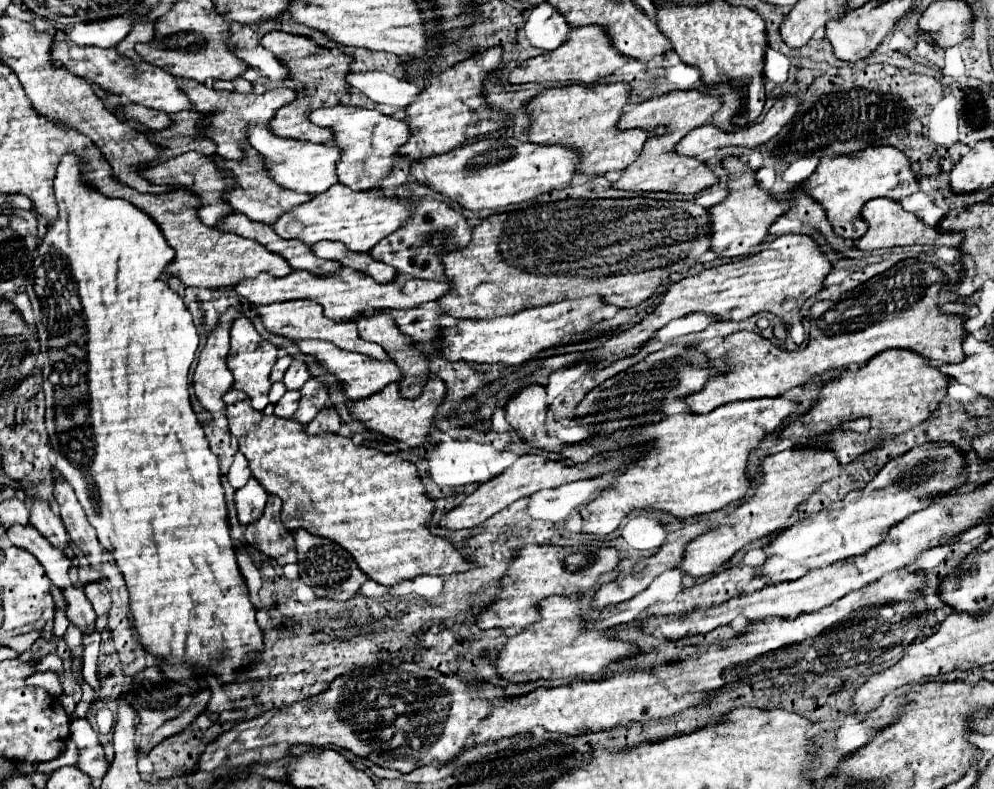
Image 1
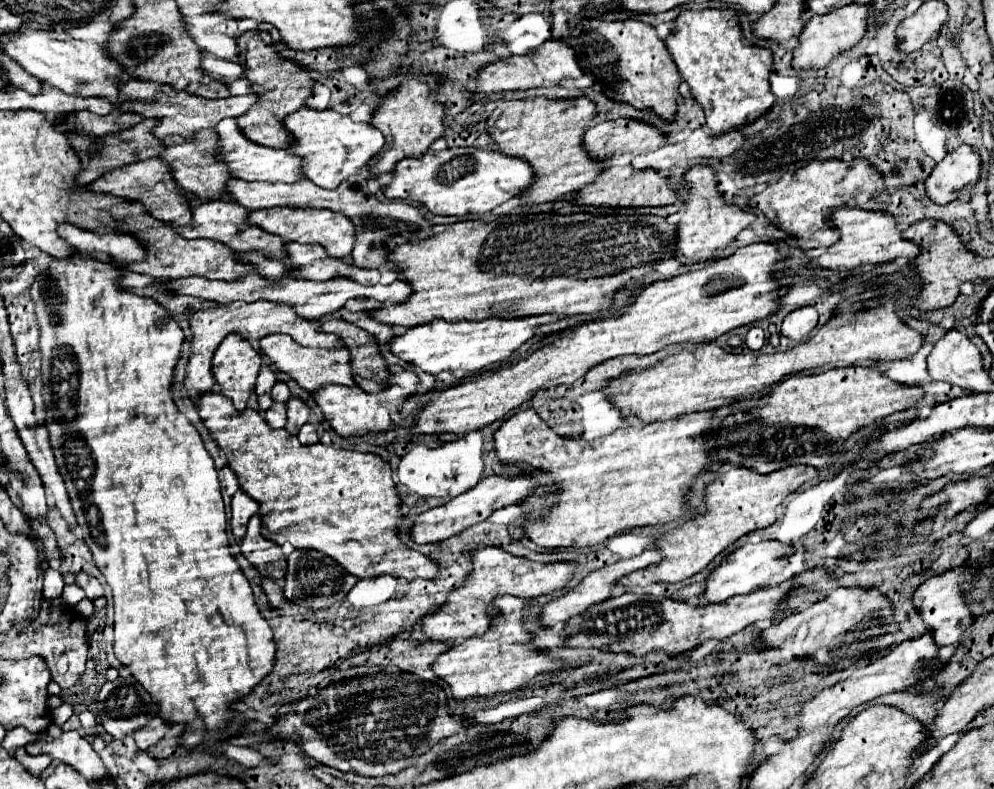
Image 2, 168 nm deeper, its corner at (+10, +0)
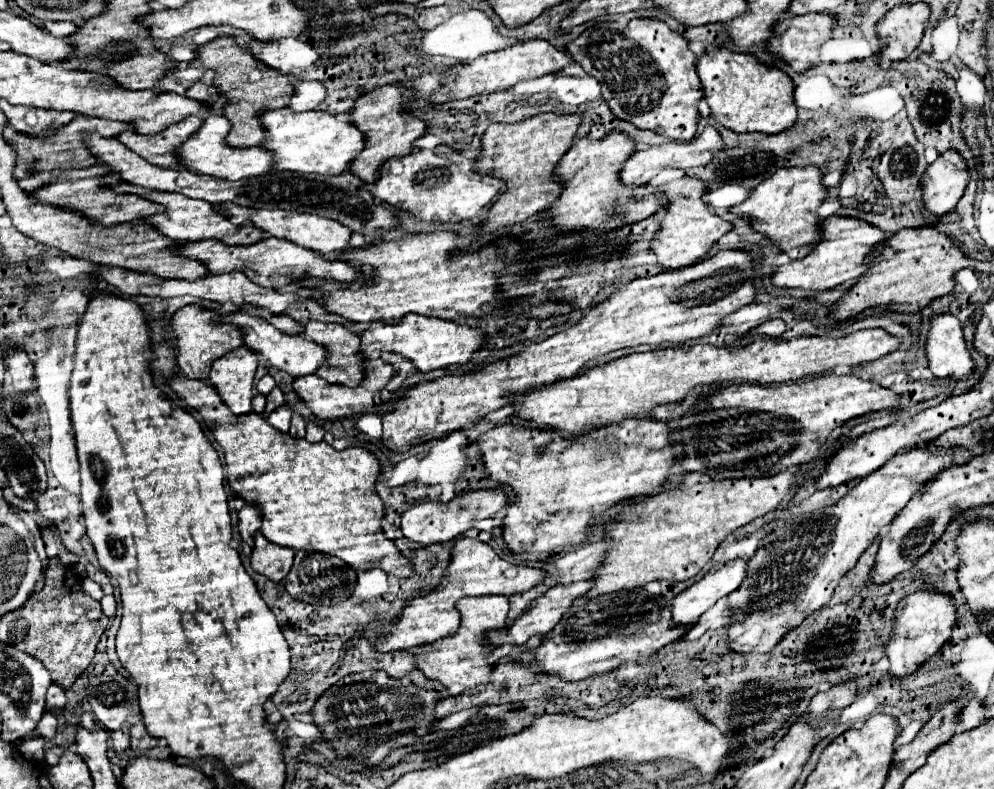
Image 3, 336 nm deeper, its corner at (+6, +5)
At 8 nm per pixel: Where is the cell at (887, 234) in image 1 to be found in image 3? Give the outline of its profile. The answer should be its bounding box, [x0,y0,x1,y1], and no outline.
[772,216,894,290]

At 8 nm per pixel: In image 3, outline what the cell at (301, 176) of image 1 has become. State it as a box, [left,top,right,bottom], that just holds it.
[176,114,272,180]

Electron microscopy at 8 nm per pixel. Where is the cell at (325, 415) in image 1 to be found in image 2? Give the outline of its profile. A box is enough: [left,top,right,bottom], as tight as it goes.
[298,423,318,445]

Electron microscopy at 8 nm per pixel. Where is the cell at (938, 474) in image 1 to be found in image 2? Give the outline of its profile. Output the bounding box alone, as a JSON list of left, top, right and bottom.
[704,539,796,603]

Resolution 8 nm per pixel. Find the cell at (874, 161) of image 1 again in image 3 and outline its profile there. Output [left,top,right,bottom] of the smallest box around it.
[730,166,828,260]

